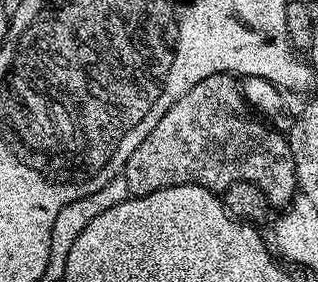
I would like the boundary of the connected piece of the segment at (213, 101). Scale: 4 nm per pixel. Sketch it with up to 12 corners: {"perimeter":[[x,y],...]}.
{"perimeter":[[204,77],[128,157],[137,197],[248,181],[299,194],[289,138]]}

